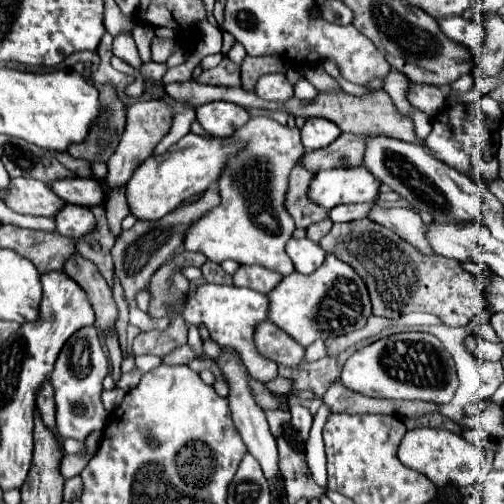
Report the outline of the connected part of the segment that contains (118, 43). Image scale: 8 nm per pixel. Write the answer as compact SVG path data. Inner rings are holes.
M119 34L119 36L113 40L113 54L115 54L117 58L121 58L123 62L127 62L127 64L129 64L131 68L135 68L135 70L139 70L139 68L143 66L131 34Z

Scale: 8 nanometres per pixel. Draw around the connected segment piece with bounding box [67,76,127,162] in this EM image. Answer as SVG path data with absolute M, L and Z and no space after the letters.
M87 76L87 82L99 90L103 108L107 108L103 116L107 118L101 122L95 122L95 126L91 128L91 134L87 134L83 142L69 146L67 152L73 158L83 158L89 162L107 162L121 140L125 120L127 120L127 106L119 100L115 86L97 84L91 80L91 76Z

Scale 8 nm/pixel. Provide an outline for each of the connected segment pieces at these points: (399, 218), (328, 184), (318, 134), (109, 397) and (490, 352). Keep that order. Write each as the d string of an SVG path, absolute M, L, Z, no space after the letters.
M375 204L369 210L367 218L393 230L397 236L401 236L403 240L407 240L421 252L433 254L433 252L429 252L429 246L425 244L425 232L421 234L423 220L421 220L419 212L415 212L413 208L381 208L379 204Z
M333 168L315 174L309 196L327 210L337 204L375 202L381 182L365 168Z
M307 118L305 126L301 128L301 140L307 150L325 148L333 140L337 140L339 134L341 134L341 130L325 118Z
M121 388L103 390L103 394L101 394L101 400L103 400L103 406L105 406L105 410L107 410L107 412L113 412L113 410L117 408L117 404L121 404L123 396L125 396L125 390L121 390Z
M471 334L471 336L465 340L465 346L467 346L473 354L477 354L479 358L483 358L483 360L491 360L491 362L501 360L503 344L491 344L491 342L483 340L481 336Z

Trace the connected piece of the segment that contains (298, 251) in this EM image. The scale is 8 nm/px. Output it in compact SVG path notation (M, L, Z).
M291 238L287 242L287 254L293 260L295 270L301 274L315 272L325 260L325 250L317 242L311 242L309 238L301 238L301 240Z

